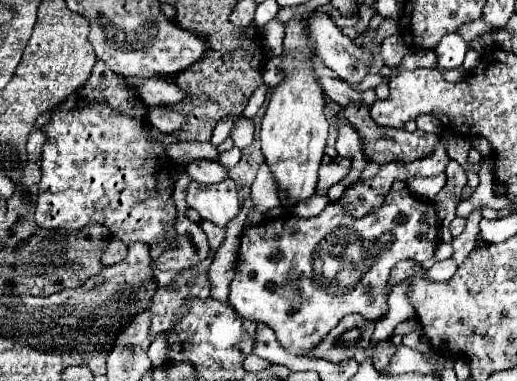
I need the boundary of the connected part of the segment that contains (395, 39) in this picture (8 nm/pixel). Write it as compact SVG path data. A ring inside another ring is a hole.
M391 35L381 43L381 57L383 57L385 65L389 65L389 67L397 65L407 55L407 51L409 51L409 47L401 35Z

